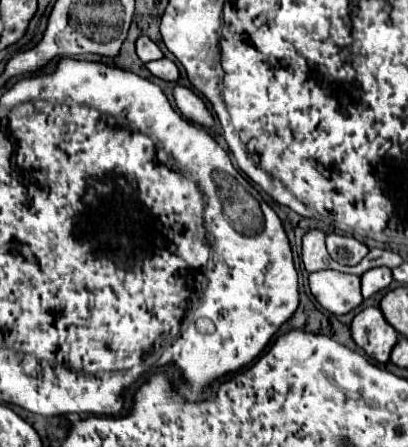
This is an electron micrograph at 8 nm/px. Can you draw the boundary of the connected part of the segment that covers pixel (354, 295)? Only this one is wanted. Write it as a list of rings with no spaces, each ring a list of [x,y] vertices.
[[[326,269],[310,273],[308,281],[316,301],[334,315],[344,315],[364,301],[360,293],[360,277],[356,275]]]

